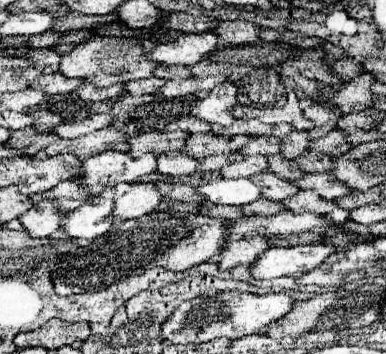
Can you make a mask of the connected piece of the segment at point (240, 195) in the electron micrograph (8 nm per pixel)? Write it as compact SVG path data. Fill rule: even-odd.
M220 178L200 186L198 190L204 196L204 200L210 200L214 204L234 204L234 206L250 204L262 196L260 188L250 178L234 178L234 180Z

